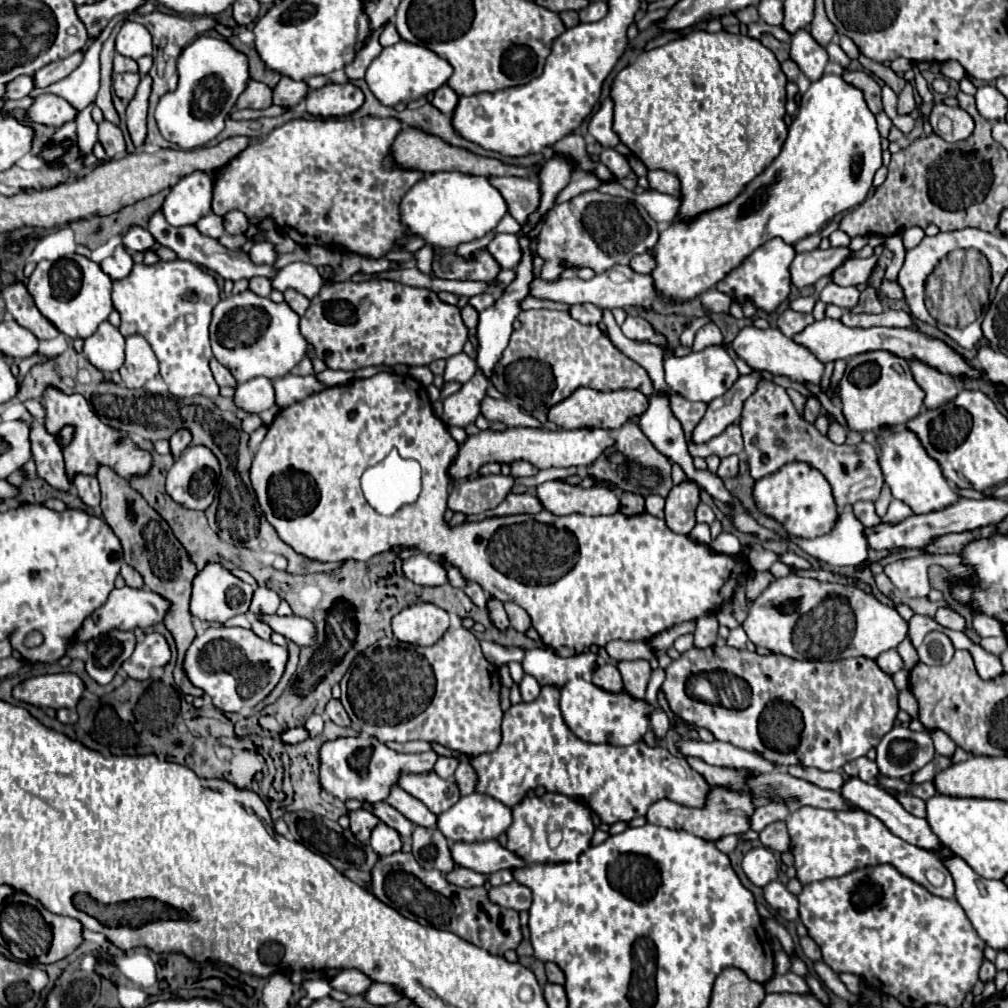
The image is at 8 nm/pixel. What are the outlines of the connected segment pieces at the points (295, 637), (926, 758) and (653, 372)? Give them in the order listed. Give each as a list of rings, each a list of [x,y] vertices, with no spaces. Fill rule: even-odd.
[[[257,616],[261,622],[269,624],[273,632],[285,636],[287,640],[299,644],[299,646],[311,646],[315,642],[315,626],[301,616]]]
[[[895,726],[877,744],[877,768],[883,776],[903,778],[921,770],[935,756],[933,742],[925,732]]]
[[[603,310],[601,322],[607,326],[607,334],[609,334],[609,340],[613,340],[613,346],[619,352],[623,352],[627,358],[631,358],[633,362],[641,364],[649,372],[649,376],[655,384],[655,390],[669,392],[669,386],[665,384],[665,378],[663,378],[663,352],[661,352],[661,348],[647,344],[647,342],[633,342],[629,338],[625,338],[621,328],[615,324],[615,318],[609,310]]]

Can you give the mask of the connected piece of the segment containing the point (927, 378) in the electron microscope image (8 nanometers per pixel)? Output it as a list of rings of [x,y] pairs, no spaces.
[[[909,360],[909,366],[917,384],[925,392],[927,408],[939,408],[941,404],[957,396],[957,386],[953,376],[945,372],[937,372],[937,368],[929,368],[929,364],[921,364],[921,360]]]

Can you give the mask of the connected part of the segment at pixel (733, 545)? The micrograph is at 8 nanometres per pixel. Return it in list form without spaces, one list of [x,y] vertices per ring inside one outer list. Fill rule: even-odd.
[[[721,532],[721,534],[717,536],[717,540],[711,544],[711,548],[713,548],[715,552],[725,554],[725,556],[739,556],[739,554],[741,554],[741,544],[739,544],[739,540],[737,540],[733,534],[729,534],[729,532]]]

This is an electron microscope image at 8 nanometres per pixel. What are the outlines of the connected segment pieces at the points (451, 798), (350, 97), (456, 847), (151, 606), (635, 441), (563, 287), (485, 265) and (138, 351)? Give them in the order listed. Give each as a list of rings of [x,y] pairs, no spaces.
[[[401,772],[401,780],[397,780],[397,786],[409,792],[413,798],[421,800],[437,816],[449,810],[461,796],[455,782],[443,780],[435,772],[425,772],[425,774]]]
[[[329,84],[309,92],[305,104],[311,116],[349,116],[361,108],[363,92],[355,84]]]
[[[497,840],[481,842],[481,844],[467,844],[467,842],[453,842],[449,846],[453,862],[457,866],[469,868],[473,872],[481,872],[485,876],[505,870],[505,868],[519,868],[523,860],[517,858],[513,852],[503,848]]]
[[[129,586],[119,588],[119,590],[115,588],[109,594],[107,602],[85,618],[81,630],[75,632],[73,642],[75,644],[85,644],[85,642],[93,640],[93,636],[101,636],[101,634],[105,634],[109,630],[135,630],[135,628],[145,630],[145,628],[149,628],[149,626],[153,626],[157,622],[163,622],[167,612],[169,612],[169,602],[165,598],[161,598],[159,594],[155,594],[155,592],[137,590],[137,588],[129,588]]]
[[[627,422],[619,432],[617,432],[617,444],[605,450],[595,464],[587,468],[587,472],[599,480],[609,480],[617,484],[623,492],[633,492],[639,496],[651,496],[659,494],[667,498],[669,490],[673,488],[671,480],[671,462],[653,448],[653,444],[647,440],[647,436],[639,430],[635,422]]]
[[[613,266],[605,270],[603,274],[597,274],[591,280],[581,280],[581,278],[561,278],[557,282],[545,282],[545,280],[533,280],[531,282],[531,296],[535,298],[547,298],[547,300],[557,300],[557,302],[567,302],[567,304],[595,304],[599,308],[625,308],[633,304],[641,304],[643,298],[657,298],[657,292],[653,288],[653,278],[649,274],[637,274],[629,266]]]
[[[487,248],[475,250],[469,258],[449,252],[441,258],[435,258],[431,266],[433,276],[441,280],[475,280],[487,284],[497,284],[497,274],[501,272],[501,268],[497,268],[497,260],[489,256]]]
[[[129,336],[125,348],[125,364],[119,370],[127,388],[141,388],[159,374],[159,362],[151,346],[141,336]]]

